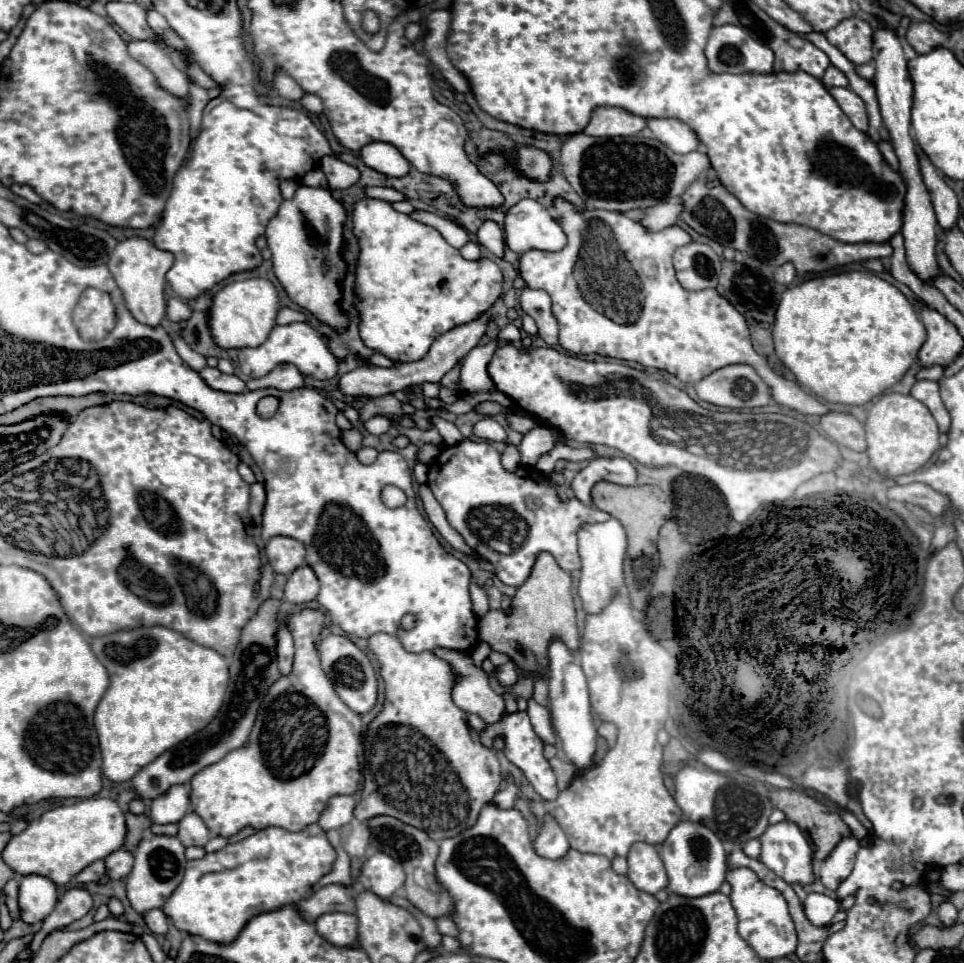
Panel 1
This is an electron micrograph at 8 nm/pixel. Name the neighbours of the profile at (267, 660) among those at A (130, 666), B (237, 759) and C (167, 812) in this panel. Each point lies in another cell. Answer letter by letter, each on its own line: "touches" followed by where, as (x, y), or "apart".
A: touches (195, 731)
B: touches (247, 737)
C: touches (168, 789)

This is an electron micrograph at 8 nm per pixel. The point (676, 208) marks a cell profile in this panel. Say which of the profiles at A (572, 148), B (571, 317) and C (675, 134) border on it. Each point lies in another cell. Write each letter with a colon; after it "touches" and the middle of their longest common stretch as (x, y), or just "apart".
A: touches (661, 203)
B: touches (656, 230)
C: apart

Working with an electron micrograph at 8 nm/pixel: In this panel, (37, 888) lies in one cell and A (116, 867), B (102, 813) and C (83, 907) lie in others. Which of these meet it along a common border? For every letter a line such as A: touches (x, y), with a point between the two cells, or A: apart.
A: apart
B: touches (42, 875)
C: touches (52, 910)

